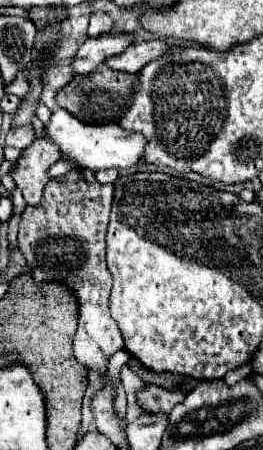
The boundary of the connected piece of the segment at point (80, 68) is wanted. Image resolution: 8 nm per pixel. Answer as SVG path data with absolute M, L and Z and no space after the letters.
M101 34L101 36L89 36L85 44L75 54L73 72L75 74L89 74L93 72L101 62L105 62L111 56L121 54L127 46L133 44L133 34Z

